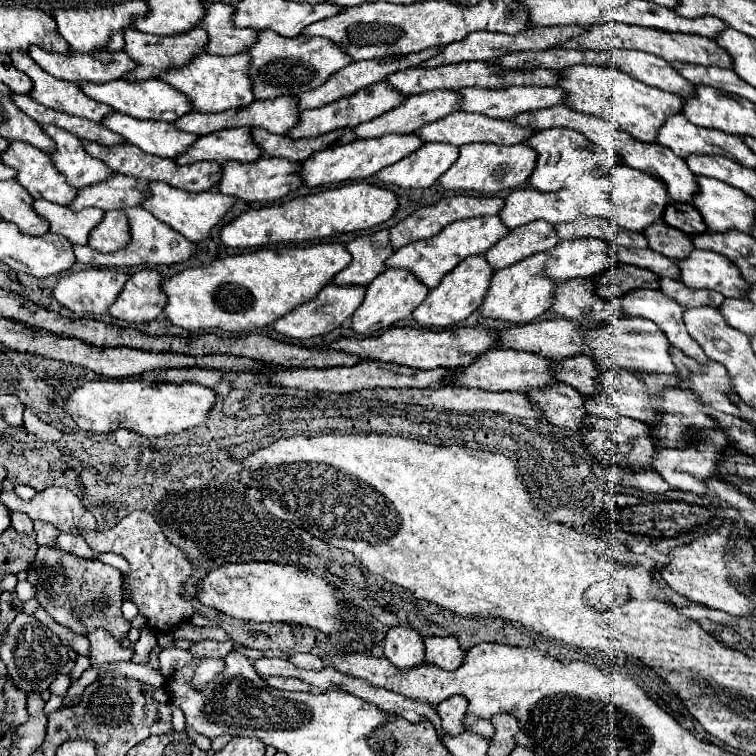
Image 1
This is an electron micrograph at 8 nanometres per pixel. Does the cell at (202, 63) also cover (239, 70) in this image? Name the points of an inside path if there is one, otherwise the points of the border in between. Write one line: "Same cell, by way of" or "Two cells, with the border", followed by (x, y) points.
Same cell, by way of (220, 69), (234, 76)

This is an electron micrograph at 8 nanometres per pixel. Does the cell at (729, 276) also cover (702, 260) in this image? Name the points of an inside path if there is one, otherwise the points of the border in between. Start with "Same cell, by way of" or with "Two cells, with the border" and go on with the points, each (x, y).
Same cell, by way of (704, 265)

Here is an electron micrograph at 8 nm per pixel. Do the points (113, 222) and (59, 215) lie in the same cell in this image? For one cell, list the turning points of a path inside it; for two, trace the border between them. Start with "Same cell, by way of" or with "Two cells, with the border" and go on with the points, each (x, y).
Two cells, with the border (87, 244), (88, 237), (91, 235), (91, 232), (95, 230), (95, 228), (99, 226), (99, 224), (102, 222), (105, 212)

